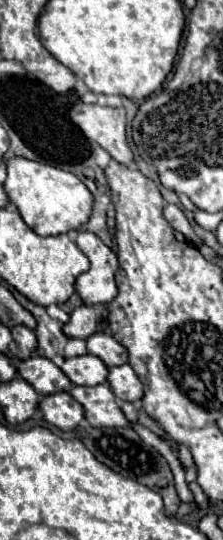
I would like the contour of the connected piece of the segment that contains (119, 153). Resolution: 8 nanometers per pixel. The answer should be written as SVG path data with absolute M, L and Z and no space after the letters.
M81 100L71 106L71 120L81 128L87 140L97 142L117 162L129 166L133 152L125 134L125 108L111 108L99 104L83 104Z

